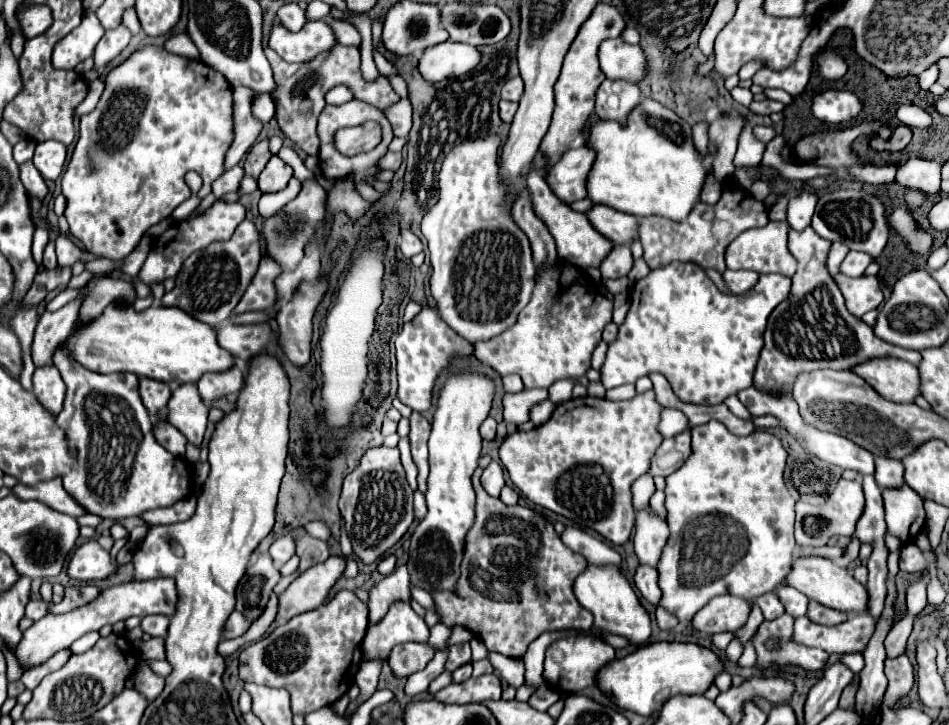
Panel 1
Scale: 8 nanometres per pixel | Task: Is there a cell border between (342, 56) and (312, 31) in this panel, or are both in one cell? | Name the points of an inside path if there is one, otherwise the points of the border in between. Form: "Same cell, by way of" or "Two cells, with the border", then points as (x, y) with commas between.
Two cells, with the border (268, 46), (273, 49), (273, 52), (277, 53), (281, 60), (287, 61), (289, 64), (304, 64), (313, 61), (322, 53), (329, 53), (338, 44)

